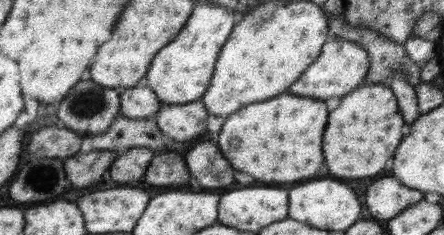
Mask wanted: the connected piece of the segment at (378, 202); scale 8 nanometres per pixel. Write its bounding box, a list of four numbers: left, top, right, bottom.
[367,177,425,219]

